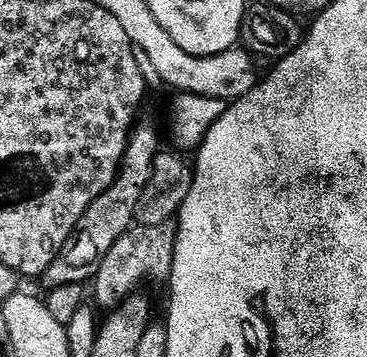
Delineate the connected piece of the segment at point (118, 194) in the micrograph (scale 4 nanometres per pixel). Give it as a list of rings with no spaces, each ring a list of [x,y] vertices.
[[[140,125],[133,130],[132,136],[128,138],[128,148],[120,174],[110,185],[110,189],[103,191],[90,205],[90,209],[86,209],[86,213],[78,221],[76,232],[66,241],[58,257],[54,257],[52,264],[45,269],[42,282],[48,291],[59,289],[62,285],[87,284],[95,280],[106,253],[114,249],[114,241],[118,241],[118,237],[125,235],[136,223],[136,210],[142,197],[142,187],[150,181],[152,166],[161,150],[162,144],[154,128]]]

